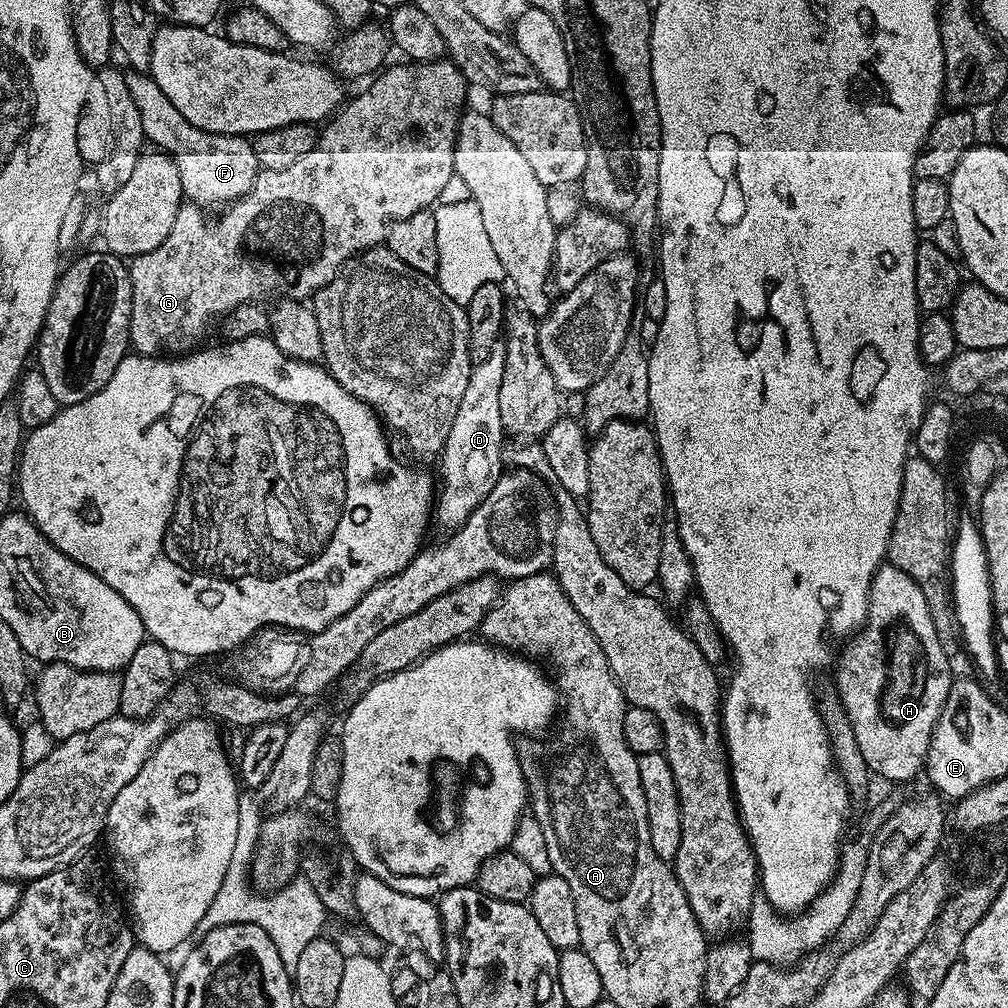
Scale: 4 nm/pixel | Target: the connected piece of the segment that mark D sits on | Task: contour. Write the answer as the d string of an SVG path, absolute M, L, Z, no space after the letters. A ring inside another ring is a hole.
M503 343L496 344L484 360L473 363L470 382L466 382L466 391L462 394L462 403L458 406L458 414L454 414L454 426L450 426L450 434L444 443L444 450L438 457L440 464L440 480L438 476L438 491L434 496L434 524L447 530L455 530L470 518L470 514L483 502L486 494L494 490L494 482L502 475L506 468L506 449L504 440L506 433L502 426L502 409L498 403L500 388L502 387L502 370L505 369Z

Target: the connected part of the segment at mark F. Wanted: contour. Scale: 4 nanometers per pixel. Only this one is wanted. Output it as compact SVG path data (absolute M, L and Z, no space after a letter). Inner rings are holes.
M132 70L127 73L125 80L141 118L145 141L159 151L167 152L178 166L185 201L205 210L213 210L241 200L252 191L256 175L262 169L254 154L252 140L247 135L231 136L196 129L166 98L150 75Z

